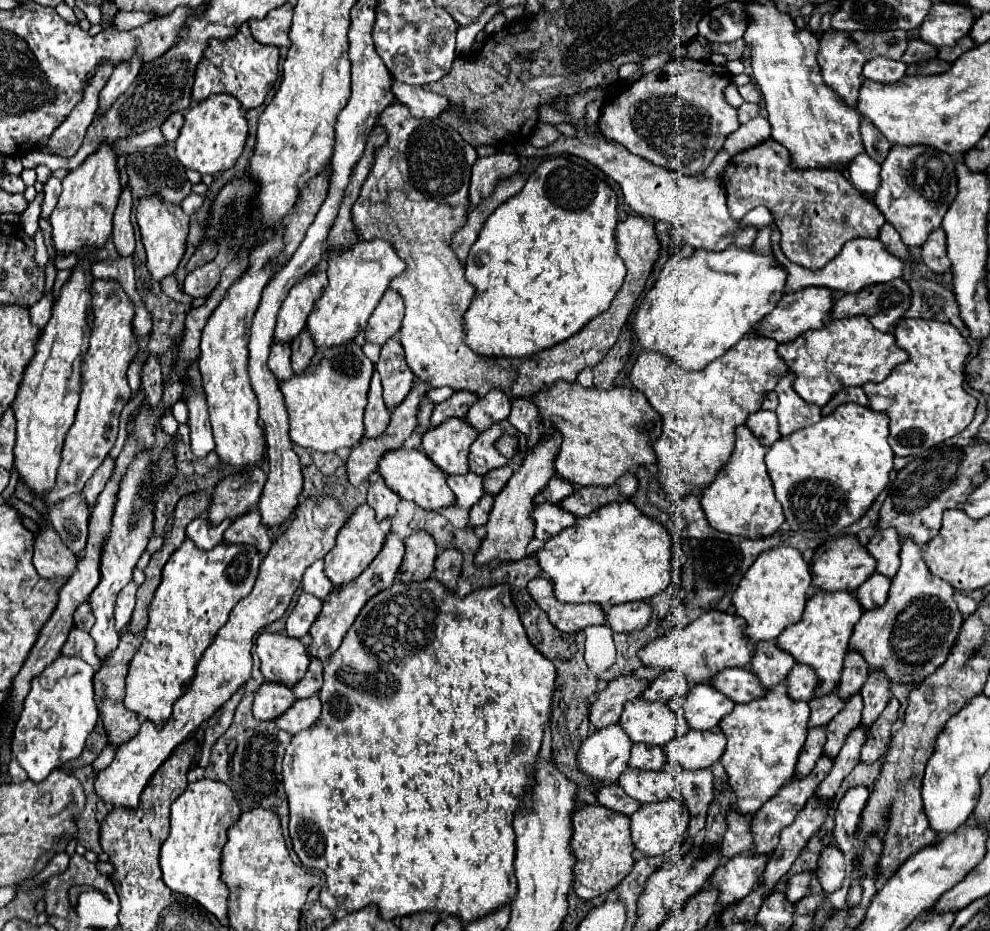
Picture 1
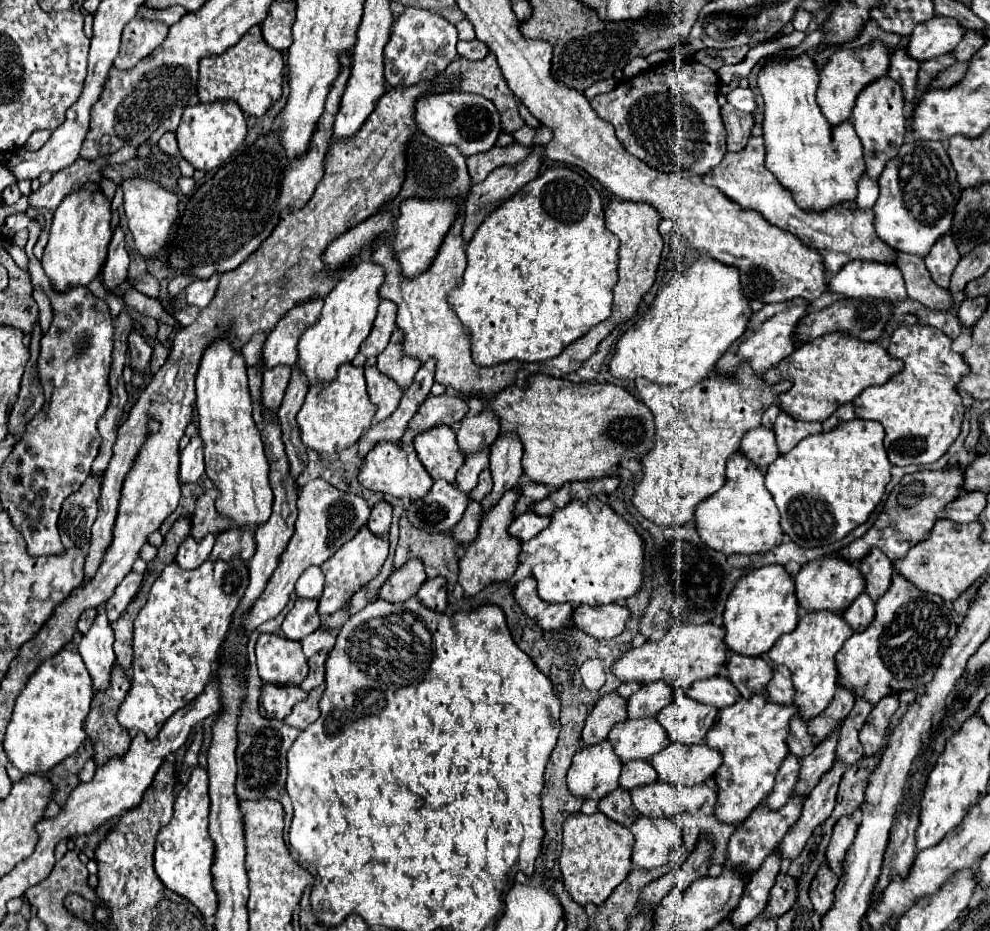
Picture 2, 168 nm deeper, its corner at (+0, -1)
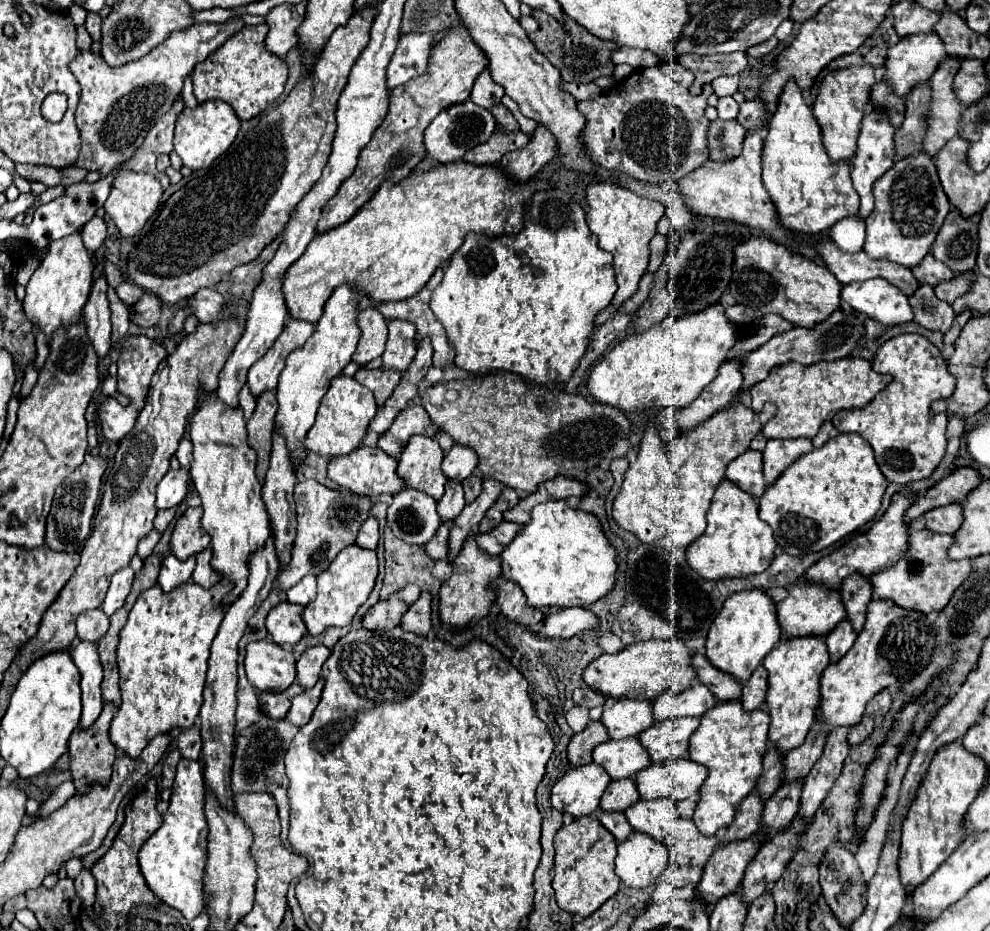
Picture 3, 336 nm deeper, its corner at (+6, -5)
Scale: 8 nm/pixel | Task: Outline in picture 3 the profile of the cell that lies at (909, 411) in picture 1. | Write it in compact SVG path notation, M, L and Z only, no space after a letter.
M904 333L904 335L892 337L890 341L886 341L876 351L872 365L874 365L874 371L888 373L894 377L894 381L888 387L884 387L868 405L854 409L854 411L836 413L832 423L842 433L860 433L872 445L876 463L890 483L908 485L910 481L926 479L932 475L932 471L938 467L938 463L942 461L942 457L946 453L946 423L948 423L948 415L946 413L932 413L930 405L934 399L950 397L950 393L954 393L956 379L952 377L952 373L948 373L948 367L946 367L948 363L940 355L940 349L918 333Z

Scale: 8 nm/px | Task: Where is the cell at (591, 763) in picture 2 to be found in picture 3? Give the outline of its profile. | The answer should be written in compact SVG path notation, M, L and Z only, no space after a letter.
M596 763L570 767L570 771L552 787L552 807L572 817L590 815L600 807L600 797L610 785L608 773Z

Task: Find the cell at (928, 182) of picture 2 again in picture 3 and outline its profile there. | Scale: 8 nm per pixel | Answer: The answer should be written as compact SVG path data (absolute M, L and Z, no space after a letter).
M924 151L912 157L904 157L896 161L876 183L874 183L874 197L876 197L876 207L874 211L866 217L866 243L864 251L872 259L888 259L894 263L900 263L904 267L914 267L918 265L924 255L930 251L932 241L936 239L936 233L940 231L940 225L944 223L944 217L950 211L950 201L940 185L934 157L928 157Z

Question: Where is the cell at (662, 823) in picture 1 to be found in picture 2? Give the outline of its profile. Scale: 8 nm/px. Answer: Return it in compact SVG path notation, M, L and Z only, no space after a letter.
M638 817L630 831L634 835L632 863L638 869L656 869L664 865L676 849L682 847L680 827L674 821L666 821L666 817Z

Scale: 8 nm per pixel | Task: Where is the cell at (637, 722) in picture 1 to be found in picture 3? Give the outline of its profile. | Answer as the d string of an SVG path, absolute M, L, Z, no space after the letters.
M628 737L624 741L610 739L596 745L592 761L602 765L612 779L634 777L640 769L652 763L648 751L644 751L638 737Z

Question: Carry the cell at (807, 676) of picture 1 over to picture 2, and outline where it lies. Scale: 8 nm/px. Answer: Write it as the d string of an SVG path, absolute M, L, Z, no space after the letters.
M774 665L772 667L772 679L766 685L766 695L770 695L770 701L778 703L778 705L792 705L794 699L794 689L792 689L792 681L790 681L790 671L784 665Z

